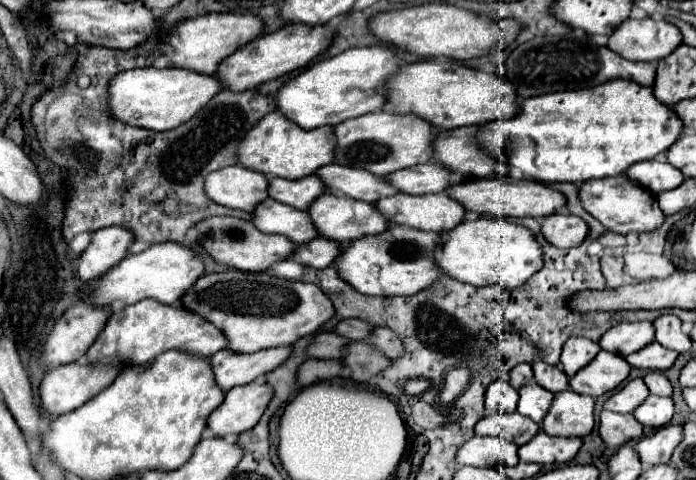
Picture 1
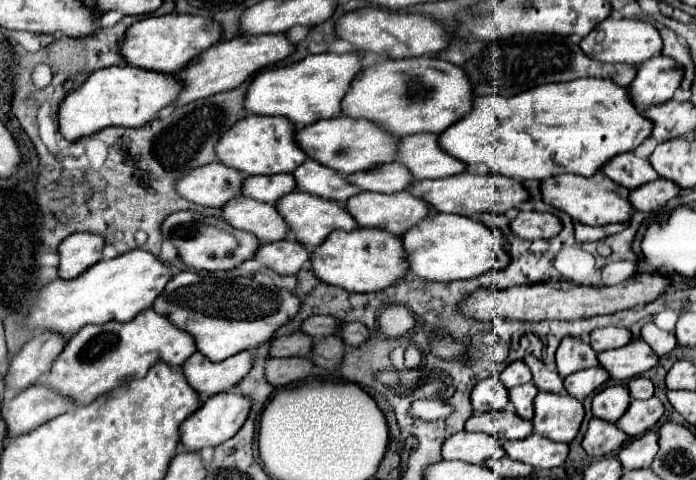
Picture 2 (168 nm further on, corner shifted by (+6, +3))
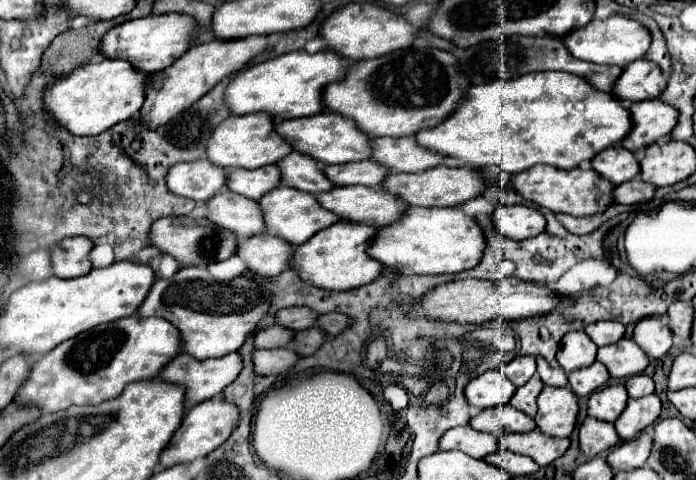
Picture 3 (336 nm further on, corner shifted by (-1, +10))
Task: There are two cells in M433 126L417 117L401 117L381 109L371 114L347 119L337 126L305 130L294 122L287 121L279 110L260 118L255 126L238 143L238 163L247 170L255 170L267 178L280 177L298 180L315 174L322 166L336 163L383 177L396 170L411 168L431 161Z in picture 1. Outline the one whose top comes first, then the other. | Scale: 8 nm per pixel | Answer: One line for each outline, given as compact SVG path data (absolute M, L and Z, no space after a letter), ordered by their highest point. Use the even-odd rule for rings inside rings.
M385 109L350 118L333 126L332 136L335 138L333 163L368 170L379 177L390 175L396 170L431 161L431 139L434 130L433 126L417 117L401 117Z
M273 110L260 118L238 143L237 160L247 170L255 170L259 174L266 175L267 178L298 180L315 174L322 166L333 163L335 138L332 136L332 131L331 126L313 130L302 129L294 122L287 121L279 110Z

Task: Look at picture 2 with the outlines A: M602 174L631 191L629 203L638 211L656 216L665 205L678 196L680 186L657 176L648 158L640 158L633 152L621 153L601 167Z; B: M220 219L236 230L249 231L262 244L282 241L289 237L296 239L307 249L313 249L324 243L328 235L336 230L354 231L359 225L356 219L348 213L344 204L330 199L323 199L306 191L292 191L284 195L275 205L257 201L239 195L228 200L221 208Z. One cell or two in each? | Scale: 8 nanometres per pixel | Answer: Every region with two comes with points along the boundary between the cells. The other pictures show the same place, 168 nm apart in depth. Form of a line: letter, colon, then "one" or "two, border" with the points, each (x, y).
A: two, border (658, 177), (637, 186), (631, 191)
B: two, border (275, 205), (275, 208), (287, 224), (290, 236)

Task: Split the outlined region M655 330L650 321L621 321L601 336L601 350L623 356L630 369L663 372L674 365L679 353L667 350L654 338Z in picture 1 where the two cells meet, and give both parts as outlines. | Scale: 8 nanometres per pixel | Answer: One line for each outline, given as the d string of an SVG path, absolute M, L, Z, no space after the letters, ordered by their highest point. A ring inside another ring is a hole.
M621 321L601 336L598 345L601 350L625 357L655 341L654 335L653 322Z
M653 341L637 352L625 356L624 360L626 360L627 365L630 365L630 369L638 368L638 370L663 372L674 365L678 355L679 353L674 352L674 350L667 350L657 341Z

